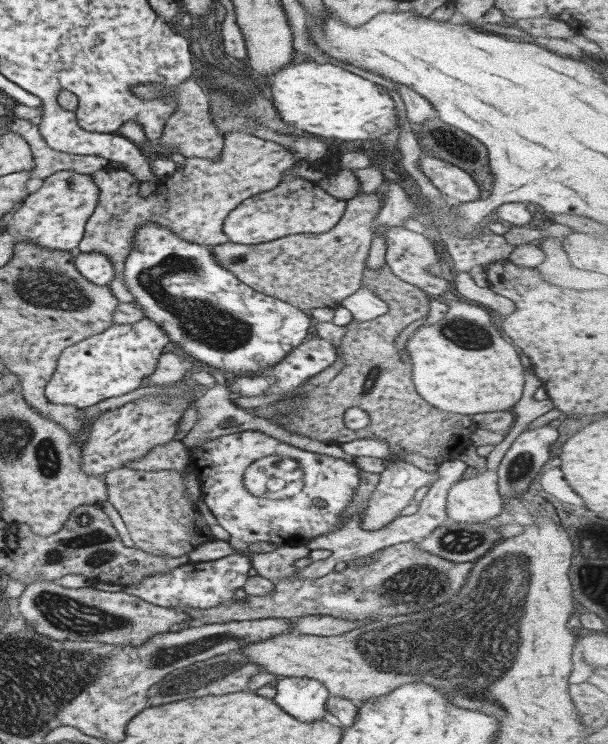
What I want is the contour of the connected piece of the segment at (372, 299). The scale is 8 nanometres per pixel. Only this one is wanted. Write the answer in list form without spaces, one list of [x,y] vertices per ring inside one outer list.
[[[359,287],[351,296],[343,298],[341,307],[348,310],[352,316],[350,323],[365,322],[387,312],[387,304],[381,301],[372,290]]]

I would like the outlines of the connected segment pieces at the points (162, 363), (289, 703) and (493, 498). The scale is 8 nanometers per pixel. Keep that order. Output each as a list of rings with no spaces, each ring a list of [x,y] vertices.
[[[173,352],[161,353],[156,362],[154,371],[142,378],[142,384],[156,384],[156,386],[171,386],[177,380],[181,380],[185,372],[191,372],[195,368],[196,360],[190,356]]]
[[[300,676],[279,677],[273,684],[276,693],[272,701],[299,722],[313,722],[328,718],[326,700],[328,690],[319,681]]]
[[[481,470],[477,475],[453,483],[446,494],[447,520],[455,522],[486,522],[497,517],[502,510],[498,493],[498,476],[493,470]]]

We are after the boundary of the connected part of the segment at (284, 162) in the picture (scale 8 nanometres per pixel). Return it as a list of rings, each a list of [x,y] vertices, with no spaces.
[[[230,132],[223,135],[222,151],[217,157],[217,161],[211,161],[203,158],[184,158],[181,168],[175,168],[175,171],[166,179],[157,185],[157,189],[150,195],[141,197],[137,195],[137,186],[139,184],[135,177],[124,169],[113,170],[97,170],[93,174],[89,174],[92,182],[98,188],[98,199],[96,207],[92,210],[91,216],[84,224],[84,231],[81,240],[78,244],[79,252],[100,252],[110,258],[112,267],[114,268],[114,277],[110,283],[112,295],[118,303],[130,303],[133,301],[131,294],[127,292],[122,279],[123,261],[127,256],[128,250],[132,245],[132,238],[136,228],[143,223],[155,223],[162,227],[167,227],[172,233],[179,235],[182,239],[200,245],[217,246],[225,244],[228,241],[227,236],[223,234],[222,222],[230,210],[233,210],[242,200],[265,192],[266,190],[274,189],[287,170],[291,170],[293,175],[301,178],[306,178],[311,181],[316,181],[319,188],[322,188],[327,194],[339,200],[346,201],[353,198],[360,190],[360,182],[352,175],[350,170],[342,173],[322,177],[321,171],[313,167],[312,162],[297,163],[291,152],[285,150],[281,145],[273,141],[255,137],[249,132]]]

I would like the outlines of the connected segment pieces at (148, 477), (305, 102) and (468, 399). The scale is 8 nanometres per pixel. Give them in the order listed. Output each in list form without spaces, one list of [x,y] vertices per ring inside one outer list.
[[[191,464],[180,471],[161,472],[136,471],[121,466],[104,474],[106,501],[121,517],[133,541],[133,548],[155,556],[173,557],[187,554],[195,547],[215,540],[194,503],[189,502],[187,498],[184,476],[190,473],[193,473]]]
[[[297,64],[265,77],[271,105],[284,124],[326,139],[379,140],[394,127],[395,106],[381,86],[329,64]]]
[[[449,301],[443,318],[431,325],[419,325],[404,344],[409,356],[410,377],[415,392],[439,411],[473,415],[495,412],[513,406],[521,396],[523,371],[513,345],[507,343],[498,328],[493,312],[467,302]]]

